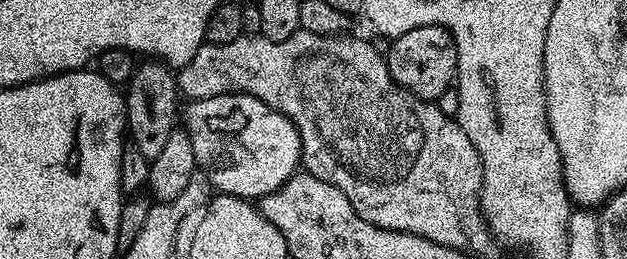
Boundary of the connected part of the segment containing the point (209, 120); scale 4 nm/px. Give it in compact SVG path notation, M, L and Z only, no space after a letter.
M221 94L211 98L196 98L184 110L184 129L192 144L192 152L198 161L197 169L205 174L211 187L218 194L231 194L237 198L260 200L268 192L276 192L293 174L299 173L302 161L300 136L280 112L268 108L260 100L247 94Z

